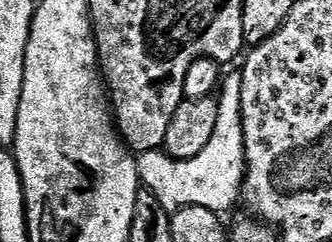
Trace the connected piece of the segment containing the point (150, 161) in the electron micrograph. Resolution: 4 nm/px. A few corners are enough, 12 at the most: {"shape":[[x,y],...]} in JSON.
{"shape":[[241,75],[225,77],[212,139],[196,158],[137,157],[168,210],[219,214],[246,178]]}

